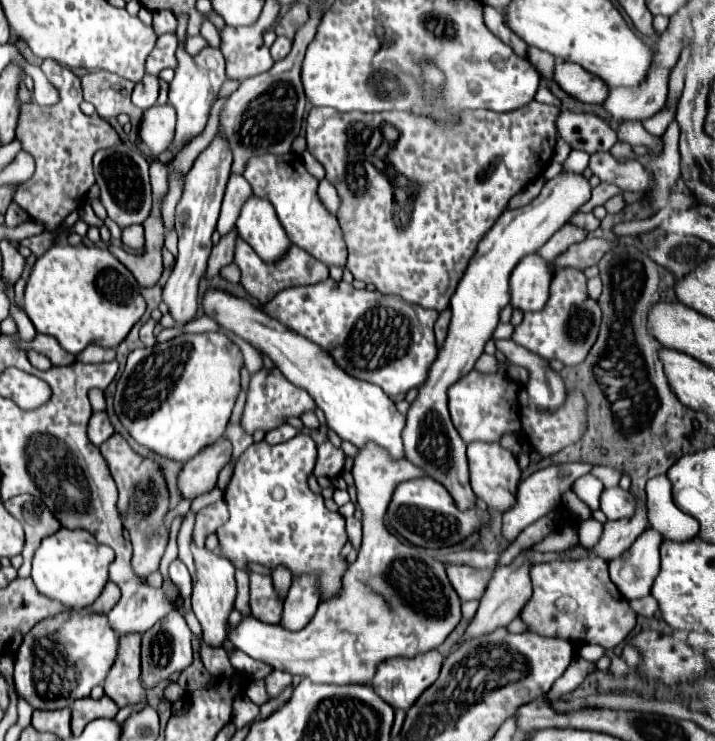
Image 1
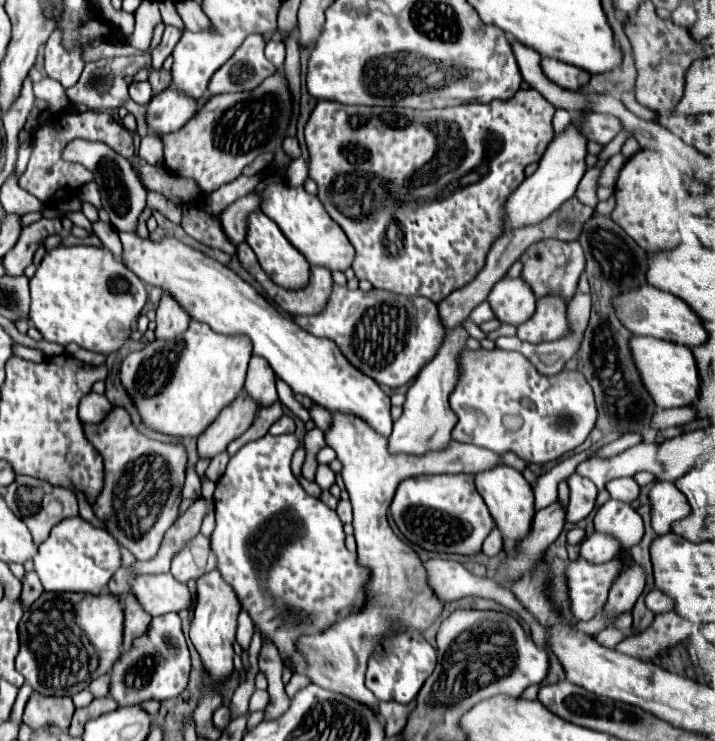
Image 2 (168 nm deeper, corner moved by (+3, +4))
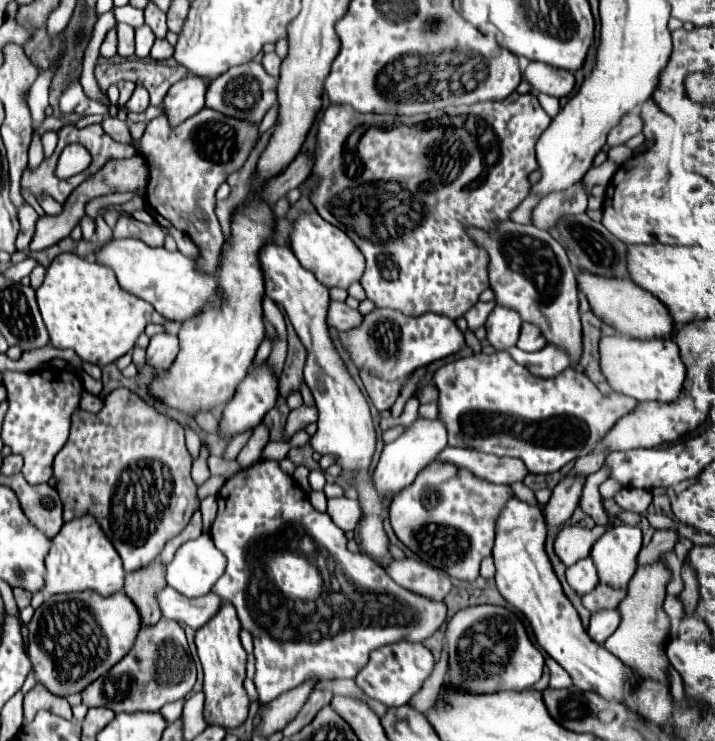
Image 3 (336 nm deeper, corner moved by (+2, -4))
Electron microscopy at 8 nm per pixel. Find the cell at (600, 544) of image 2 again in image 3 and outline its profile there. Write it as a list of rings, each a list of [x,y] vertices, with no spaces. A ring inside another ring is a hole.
[[[584,558],[580,562],[576,562],[574,566],[566,568],[566,582],[570,584],[570,588],[578,594],[584,596],[588,594],[592,588],[596,588],[598,584],[598,574],[596,568],[592,564],[590,558]]]

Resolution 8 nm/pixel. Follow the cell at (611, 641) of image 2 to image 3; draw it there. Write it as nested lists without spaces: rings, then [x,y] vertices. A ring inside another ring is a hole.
[[[658,558],[652,564],[644,564],[636,570],[634,578],[628,584],[628,592],[624,600],[616,606],[620,612],[620,626],[616,632],[604,642],[604,648],[622,660],[624,666],[632,668],[636,680],[660,680],[670,686],[670,662],[664,652],[664,640],[668,636],[670,618],[662,610],[662,602],[666,598],[666,584],[672,580],[670,568]]]

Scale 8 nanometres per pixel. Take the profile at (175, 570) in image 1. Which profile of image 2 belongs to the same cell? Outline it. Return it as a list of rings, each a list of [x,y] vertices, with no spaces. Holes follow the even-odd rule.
[[[197,534],[171,562],[171,574],[179,582],[187,582],[191,578],[199,578],[207,572],[216,569],[217,560],[211,550],[210,539]]]

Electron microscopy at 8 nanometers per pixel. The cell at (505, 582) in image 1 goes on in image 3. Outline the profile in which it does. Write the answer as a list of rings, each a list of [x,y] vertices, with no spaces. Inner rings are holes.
[[[566,476],[552,492],[552,498],[544,510],[546,516],[546,524],[554,524],[554,526],[562,526],[574,512],[574,508],[578,506],[580,500],[580,492],[584,486],[586,476]]]

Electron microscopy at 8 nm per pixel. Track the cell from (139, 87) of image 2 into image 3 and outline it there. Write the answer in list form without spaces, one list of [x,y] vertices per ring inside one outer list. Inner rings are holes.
[[[136,86],[136,90],[132,92],[132,96],[130,96],[130,100],[126,102],[126,110],[128,112],[144,112],[146,108],[148,108],[148,92],[146,92],[146,88],[142,88],[142,86]]]

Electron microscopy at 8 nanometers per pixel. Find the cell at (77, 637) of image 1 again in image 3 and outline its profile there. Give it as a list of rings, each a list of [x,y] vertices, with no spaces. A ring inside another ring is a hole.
[[[92,590],[56,594],[44,600],[28,624],[28,656],[38,680],[52,694],[70,696],[82,692],[90,682],[120,662],[132,648],[138,630],[140,614],[136,612],[136,604],[132,604],[122,590],[108,598]]]

